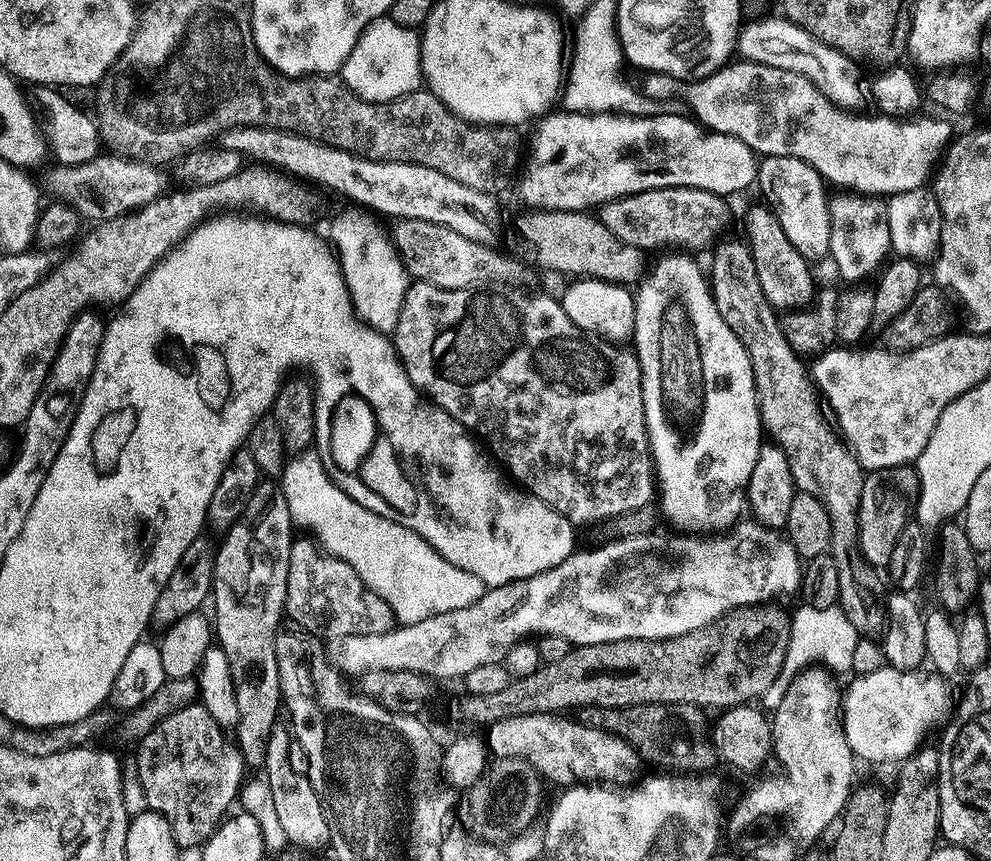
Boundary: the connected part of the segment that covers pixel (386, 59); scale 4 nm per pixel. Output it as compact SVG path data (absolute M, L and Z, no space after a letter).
M391 18L370 22L346 58L342 83L353 94L370 102L386 102L417 91L422 84L420 37L417 29L398 26Z

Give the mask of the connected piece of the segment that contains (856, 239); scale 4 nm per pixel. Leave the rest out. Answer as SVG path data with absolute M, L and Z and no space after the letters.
M833 195L828 202L832 232L826 237L826 244L832 251L832 260L836 263L842 279L864 280L872 271L875 273L885 263L884 255L889 255L892 247L888 205L883 199L870 196L836 195Z

